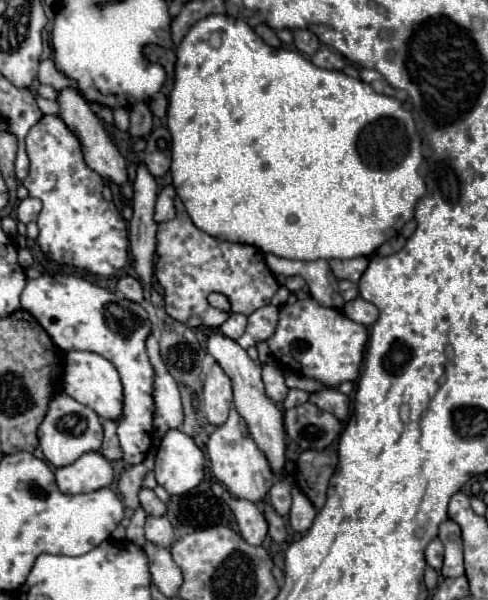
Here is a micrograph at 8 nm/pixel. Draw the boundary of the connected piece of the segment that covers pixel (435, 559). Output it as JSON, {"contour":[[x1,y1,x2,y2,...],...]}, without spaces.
{"contour":[[435,538,429,546,427,546,427,550,425,550,425,560,427,560,427,564,433,568,433,570,441,570,441,566,443,566,443,544,441,544,441,540,439,538]]}

